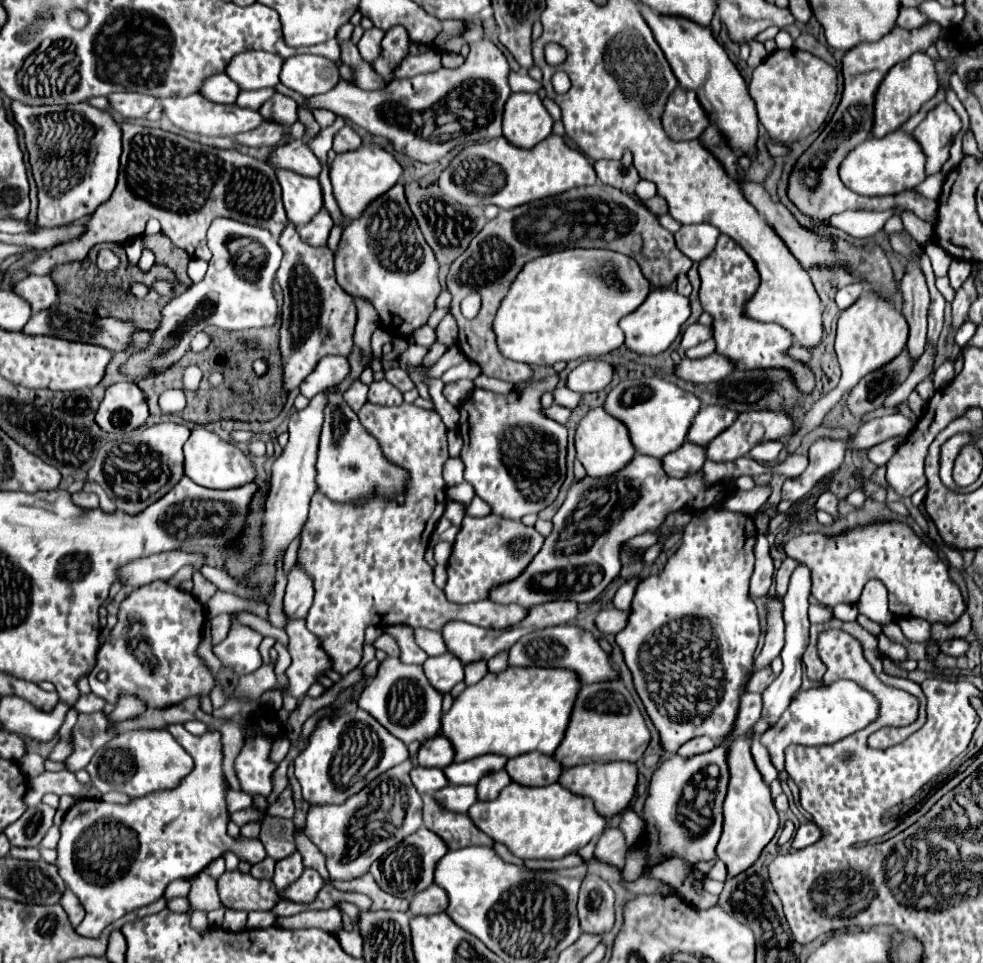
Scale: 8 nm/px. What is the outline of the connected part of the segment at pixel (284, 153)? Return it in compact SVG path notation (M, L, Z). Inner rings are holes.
M290 140L288 144L272 150L268 154L270 164L280 164L280 168L294 170L302 176L318 176L322 172L320 160L314 156L310 146L302 140Z

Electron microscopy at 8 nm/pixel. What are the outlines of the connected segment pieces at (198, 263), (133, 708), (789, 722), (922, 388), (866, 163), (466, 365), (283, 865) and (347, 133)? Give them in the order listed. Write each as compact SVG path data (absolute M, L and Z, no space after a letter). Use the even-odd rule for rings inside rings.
M191 259L188 264L187 273L192 282L197 283L204 278L207 268L207 261L202 259Z
M130 696L130 698L120 700L120 704L108 714L108 717L112 720L123 721L124 718L130 718L134 714L140 714L144 710L146 708L140 708L140 700L132 700L132 696Z
M838 680L830 686L818 686L800 692L796 698L792 698L790 706L780 716L778 724L770 728L770 732L764 732L758 740L766 746L770 752L772 764L776 770L784 770L784 751L788 744L834 744L868 724L872 724L878 718L880 704L874 694L864 690L862 686L856 686L852 680Z
M926 378L926 380L922 380L922 382L916 386L916 392L918 392L918 396L920 396L922 400L930 400L930 398L932 398L932 394L936 392L936 388L934 388L932 380L930 380L930 378Z
M896 130L884 138L868 138L856 146L840 166L842 182L862 196L888 196L916 188L926 180L926 156L910 132Z
M462 362L462 364L454 366L454 368L450 368L448 372L444 372L442 380L446 384L450 384L450 382L458 382L458 380L474 380L476 376L478 376L478 372L476 372L474 362Z
M296 852L296 856L290 856L288 860L276 862L276 872L274 872L272 882L276 884L278 890L286 890L292 882L296 882L300 878L302 872L304 872L302 856Z
M344 126L342 130L338 130L334 134L334 144L332 144L332 150L334 152L346 152L346 150L356 150L358 146L362 144L360 136L350 128L350 126Z

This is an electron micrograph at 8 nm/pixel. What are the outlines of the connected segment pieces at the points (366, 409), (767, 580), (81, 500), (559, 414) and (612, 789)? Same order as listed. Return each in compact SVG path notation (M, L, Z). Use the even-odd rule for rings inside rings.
M364 404L362 410L358 412L358 418L360 424L366 428L366 432L378 440L384 458L408 472L408 482L404 484L402 506L396 500L386 500L380 494L374 494L370 500L362 504L334 502L320 492L312 496L310 514L302 530L298 562L314 578L316 588L314 604L308 610L306 624L308 628L312 628L312 632L316 632L316 636L320 636L324 650L332 656L334 670L346 676L360 664L364 630L370 624L374 626L408 624L412 628L428 628L428 630L442 630L452 620L464 620L468 624L496 630L518 624L526 616L526 608L520 608L516 604L504 606L490 600L480 600L460 606L448 602L444 592L434 586L432 568L424 560L430 536L446 508L446 482L442 478L442 468L444 462L448 460L448 442L446 442L446 426L438 416L438 412L430 412L414 404L402 404L392 408Z
M758 534L754 546L755 565L750 579L749 593L751 597L764 597L768 594L775 572L770 555L770 544L764 534Z
M76 492L72 494L74 504L80 504L84 508L98 508L98 496L96 494L88 494L88 492Z
M552 404L550 408L542 408L542 410L544 410L544 416L548 416L550 420L554 420L558 424L566 424L570 418L570 410L564 406L558 406L558 404Z
M612 762L612 764L582 764L582 766L572 766L566 768L560 776L560 784L568 788L574 794L588 796L594 800L596 810L604 816L610 818L618 812L622 812L628 802L634 796L634 788L638 782L638 768L634 762Z

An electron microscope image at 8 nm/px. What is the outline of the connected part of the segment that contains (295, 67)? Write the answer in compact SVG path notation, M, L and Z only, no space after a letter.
M292 56L284 62L280 80L284 86L300 92L306 98L324 94L340 82L340 72L336 62L324 56Z

